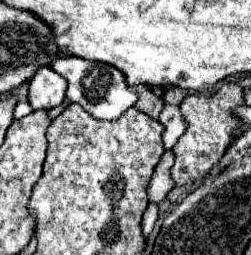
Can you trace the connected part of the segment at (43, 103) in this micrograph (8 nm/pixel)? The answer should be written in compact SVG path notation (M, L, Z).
M39 67L29 81L29 103L33 109L51 109L65 101L67 81L51 67Z

